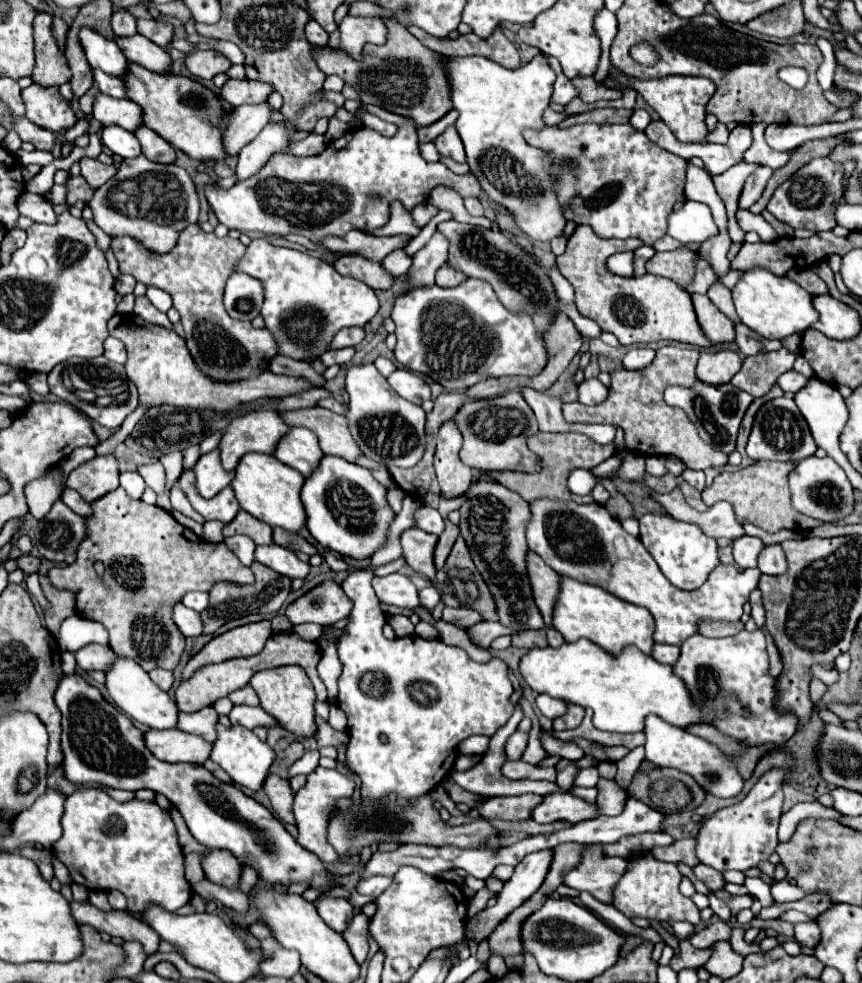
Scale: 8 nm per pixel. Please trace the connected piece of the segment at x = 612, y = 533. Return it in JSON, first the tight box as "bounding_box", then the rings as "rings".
{"bounding_box":[526,500,760,646],"rings":[[[534,500],[530,506],[532,520],[526,530],[530,550],[534,550],[560,576],[600,586],[626,602],[648,608],[656,620],[654,640],[660,644],[680,646],[688,636],[698,634],[702,620],[740,620],[742,606],[756,588],[756,580],[760,580],[758,568],[738,570],[732,564],[720,564],[700,588],[682,590],[660,572],[660,566],[644,544],[638,538],[632,538],[602,504]]]}

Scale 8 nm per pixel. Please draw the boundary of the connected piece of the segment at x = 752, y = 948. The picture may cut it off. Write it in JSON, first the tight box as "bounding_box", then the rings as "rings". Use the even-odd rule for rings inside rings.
{"bounding_box":[730,928,760,956],"rings":[[[734,928],[734,930],[732,930],[730,946],[732,946],[732,950],[738,952],[740,956],[748,956],[750,952],[758,952],[758,950],[760,950],[760,944],[758,944],[758,942],[754,942],[754,944],[746,944],[746,942],[744,942],[744,928]]]}

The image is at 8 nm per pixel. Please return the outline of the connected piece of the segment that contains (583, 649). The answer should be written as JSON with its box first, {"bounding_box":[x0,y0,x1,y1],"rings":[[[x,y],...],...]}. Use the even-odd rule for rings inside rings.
{"bounding_box":[518,638,712,734],"rings":[[[582,638],[572,644],[564,642],[560,648],[548,646],[530,650],[522,656],[518,670],[526,684],[538,694],[592,708],[593,723],[598,730],[622,734],[640,732],[648,714],[656,714],[678,728],[686,728],[696,722],[708,724],[712,720],[712,716],[700,714],[684,682],[672,674],[670,666],[656,662],[634,646],[628,646],[620,656],[610,656],[590,640]]]}

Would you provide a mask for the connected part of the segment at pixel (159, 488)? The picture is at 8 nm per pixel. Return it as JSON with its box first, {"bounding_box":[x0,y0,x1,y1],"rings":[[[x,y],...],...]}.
{"bounding_box":[140,462,166,494],"rings":[[[160,462],[150,464],[150,466],[142,466],[140,474],[156,494],[164,494],[166,492],[166,474],[164,474],[164,466]]]}

